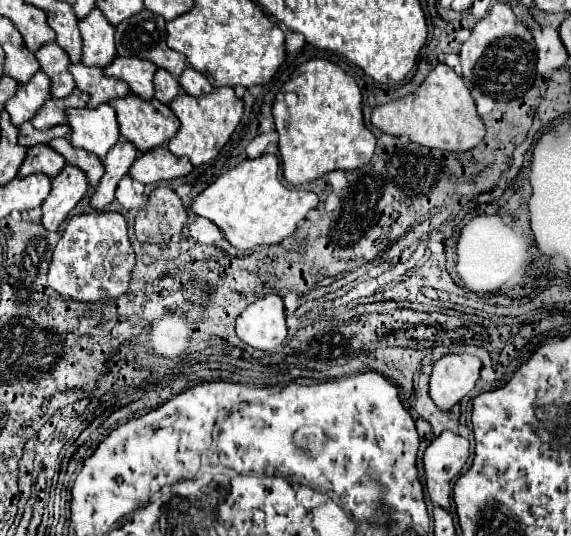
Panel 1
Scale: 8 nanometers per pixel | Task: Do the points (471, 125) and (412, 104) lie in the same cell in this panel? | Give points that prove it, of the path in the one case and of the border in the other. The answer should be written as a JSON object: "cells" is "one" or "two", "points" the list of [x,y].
{"cells":"one","points":[[440,119]]}

